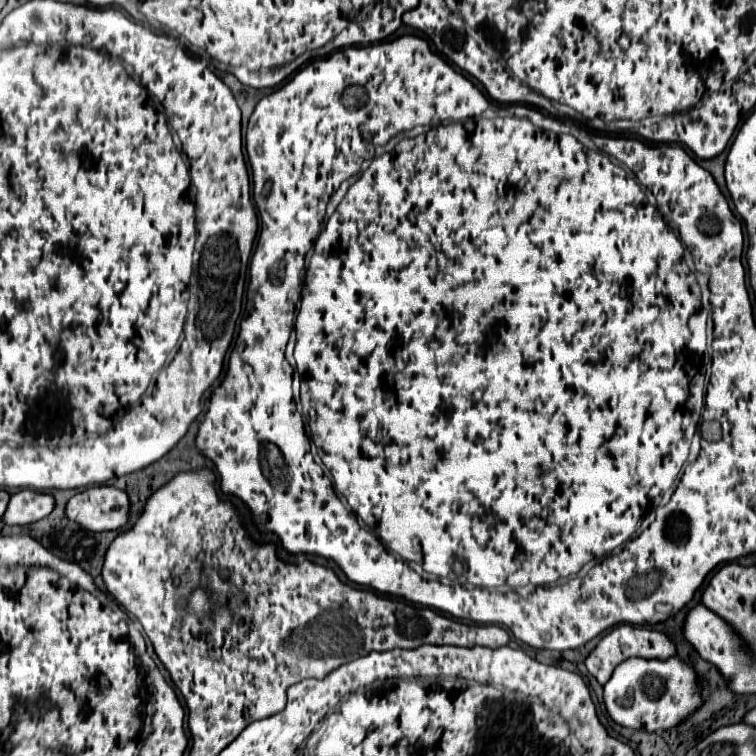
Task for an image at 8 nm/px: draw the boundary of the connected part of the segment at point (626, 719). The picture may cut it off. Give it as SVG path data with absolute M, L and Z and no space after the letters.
M677 656L669 660L629 658L613 672L613 678L603 686L603 700L609 716L625 728L643 728L647 732L661 732L701 706L701 696L693 668L683 664Z

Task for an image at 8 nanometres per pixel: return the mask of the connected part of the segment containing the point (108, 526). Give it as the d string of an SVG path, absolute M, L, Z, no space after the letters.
M95 486L75 494L65 506L65 518L91 532L117 530L127 522L129 498L115 486Z

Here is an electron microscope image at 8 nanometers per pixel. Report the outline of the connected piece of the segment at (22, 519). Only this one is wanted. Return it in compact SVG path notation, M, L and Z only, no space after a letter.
M19 490L11 494L9 506L3 514L3 522L7 526L25 526L33 524L51 514L55 500L51 494L35 492L35 490Z

